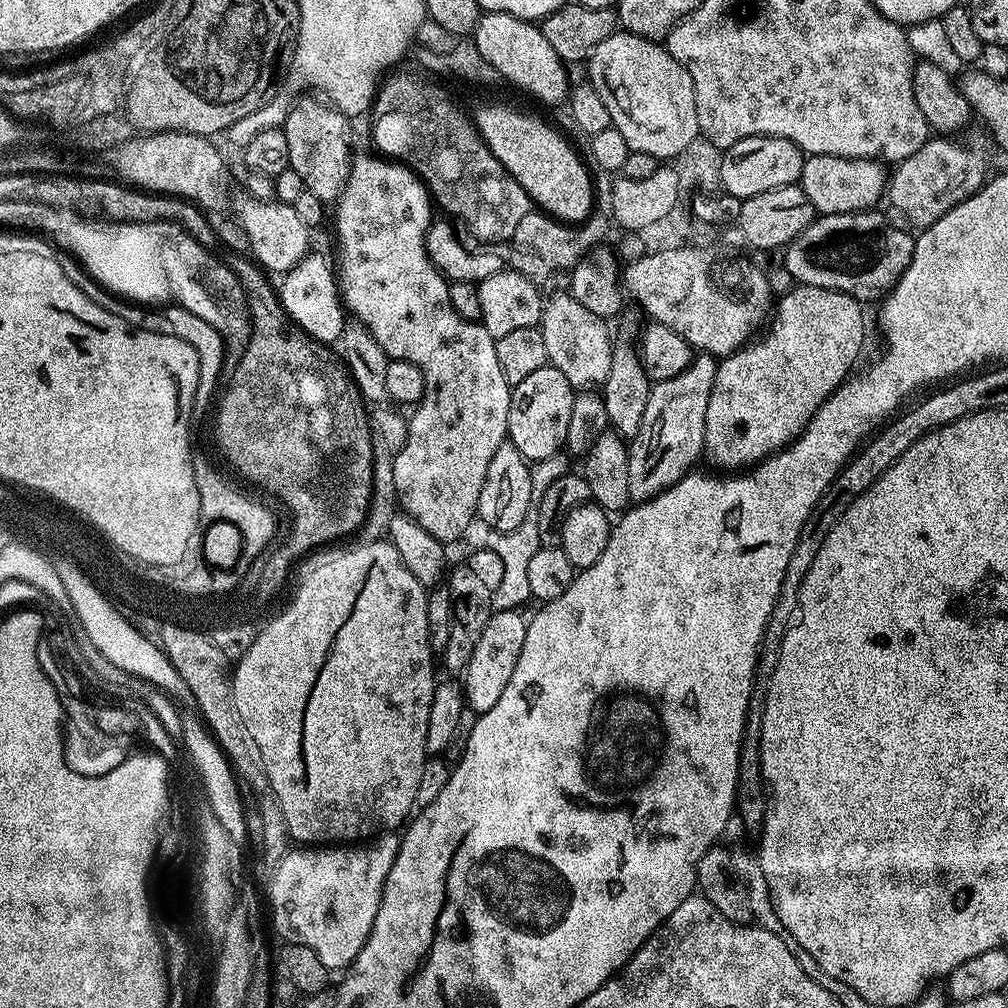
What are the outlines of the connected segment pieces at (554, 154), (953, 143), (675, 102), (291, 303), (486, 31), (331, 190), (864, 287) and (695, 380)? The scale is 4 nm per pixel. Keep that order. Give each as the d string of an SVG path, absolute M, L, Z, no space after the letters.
M504 104L482 105L481 108L477 110L476 116L474 115L474 123L476 129L480 131L480 137L483 138L488 149L490 149L494 154L494 158L498 158L498 162L502 162L502 166L504 167L505 171L509 172L509 174L514 177L514 179L518 182L518 186L522 186L522 190L526 190L526 194L532 199L533 205L535 205L535 207L539 209L541 213L547 214L551 216L553 220L561 221L569 226L579 225L581 222L589 219L587 216L592 212L592 176L590 173L588 173L589 165L586 163L586 160L586 165L584 165L583 158L580 157L574 149L572 149L571 142L568 141L558 129L551 128L546 121L539 120L538 117L531 116L531 114L528 112L519 112L519 110L516 108L507 108L507 106Z
M929 138L910 158L899 161L893 172L891 169L886 200L913 224L913 229L929 228L942 214L970 198L986 183L983 154L956 139L960 138Z
M618 30L610 38L606 38L606 42L600 42L592 51L592 55L586 61L588 67L587 83L592 88L598 90L598 94L602 98L602 102L606 102L606 110L610 110L610 118L612 119L611 127L618 129L622 134L622 138L626 138L626 146L630 146L632 151L641 152L642 154L650 154L657 162L672 162L676 157L682 154L682 150L686 150L701 135L698 126L698 110L696 109L696 95L694 94L694 82L690 78L690 74L683 68L676 59L668 53L667 47L663 43L655 40L647 40L641 36L636 36L633 32L625 32Z
M309 254L301 258L290 271L283 273L281 284L278 284L278 295L281 306L288 311L288 316L294 321L302 331L308 336L314 337L325 346L332 346L339 341L346 327L346 308L342 303L342 293L337 277L334 275L334 268L328 265L328 260L324 256Z
M484 12L474 33L474 43L487 62L494 66L501 81L509 80L514 87L544 104L560 104L569 99L569 69L554 52L554 46L546 42L543 27L533 21L514 18L505 12Z
M304 94L288 109L282 125L290 149L289 168L298 170L305 189L313 192L324 205L335 205L350 178L354 159L352 128L349 117L339 108L312 94Z
M880 210L817 215L812 224L783 249L784 268L796 279L797 285L829 288L850 294L861 302L876 302L891 292L906 266L910 266L914 236L908 232L891 224Z
M696 354L678 378L657 380L651 385L645 417L628 450L633 502L649 500L674 486L697 467L696 459L704 456L706 406L710 402L710 390L714 390L717 363L717 357Z

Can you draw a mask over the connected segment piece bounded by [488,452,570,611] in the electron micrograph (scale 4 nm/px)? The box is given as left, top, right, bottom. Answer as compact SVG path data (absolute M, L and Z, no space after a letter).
M562 452L552 455L550 458L535 461L531 466L531 506L522 524L512 532L495 532L489 535L488 546L492 552L498 554L502 560L503 572L502 581L498 589L492 595L492 606L495 611L515 611L525 601L531 599L529 594L530 582L527 581L527 567L534 558L534 554L541 548L538 531L538 515L541 509L542 498L547 489L556 478L564 477L570 470L569 457Z

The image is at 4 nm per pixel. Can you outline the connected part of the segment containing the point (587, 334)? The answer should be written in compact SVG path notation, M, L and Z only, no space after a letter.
M571 294L547 301L542 317L542 331L546 338L548 364L562 370L573 389L588 390L603 385L607 378L611 355L608 348L600 348L604 344L603 328L606 328L606 321L598 318L598 314L590 314L590 310L586 310L586 306L582 306L582 302L575 300Z

